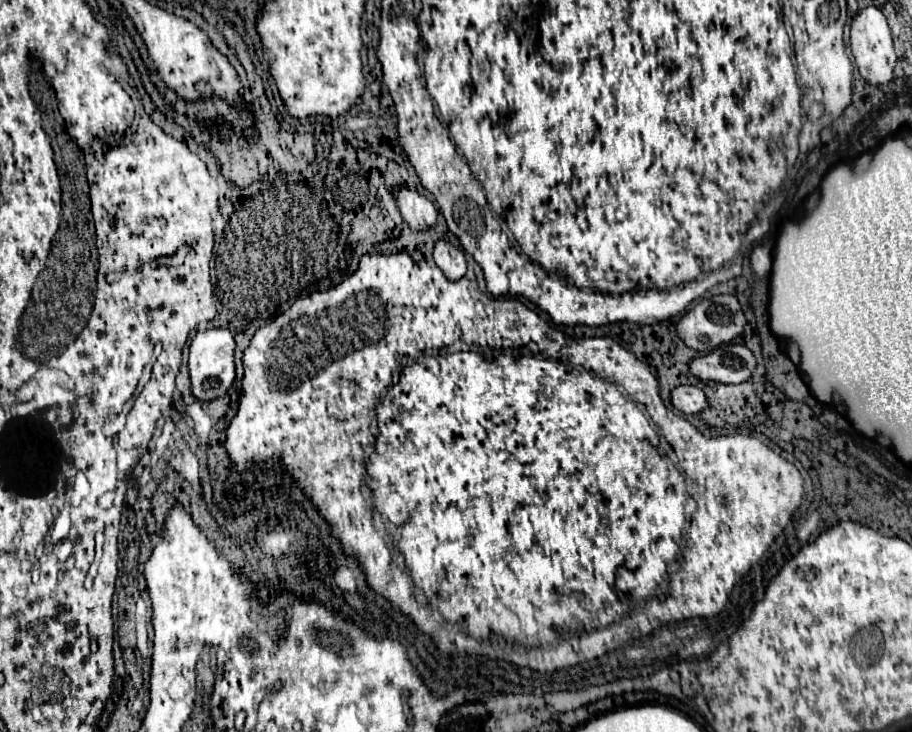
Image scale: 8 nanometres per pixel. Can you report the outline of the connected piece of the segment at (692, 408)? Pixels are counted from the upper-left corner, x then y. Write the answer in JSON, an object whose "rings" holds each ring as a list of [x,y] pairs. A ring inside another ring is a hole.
{"rings":[[[679,385],[671,391],[671,403],[677,411],[685,415],[695,415],[703,409],[707,409],[707,397],[705,393],[695,385]]]}

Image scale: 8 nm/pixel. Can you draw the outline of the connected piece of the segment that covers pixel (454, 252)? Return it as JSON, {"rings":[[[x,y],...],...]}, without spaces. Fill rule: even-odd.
{"rings":[[[439,239],[435,243],[433,249],[433,259],[437,263],[437,267],[445,273],[445,277],[449,281],[459,281],[465,275],[467,263],[465,263],[465,255],[463,251],[459,251],[455,245],[451,245],[445,239]]]}

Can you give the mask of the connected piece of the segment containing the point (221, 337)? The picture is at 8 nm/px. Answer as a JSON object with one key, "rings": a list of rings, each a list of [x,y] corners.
{"rings":[[[207,329],[195,335],[189,347],[189,373],[197,399],[209,401],[227,393],[235,381],[235,339],[229,329]]]}

